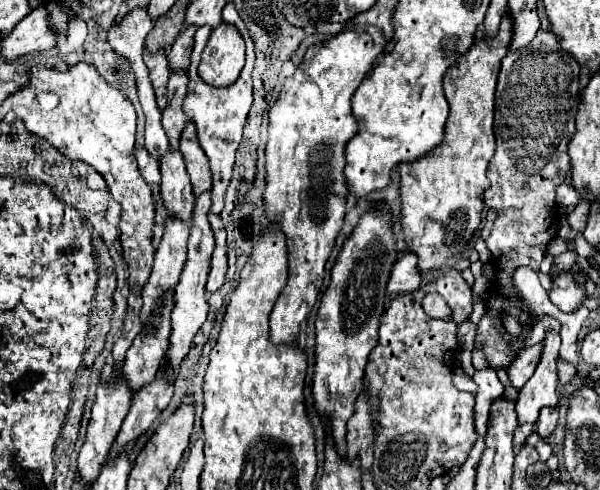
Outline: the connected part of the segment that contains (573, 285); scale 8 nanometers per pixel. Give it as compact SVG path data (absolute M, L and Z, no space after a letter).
M561 272L557 276L551 276L551 292L549 300L561 310L561 312L575 312L583 304L583 288L575 280L573 272Z

